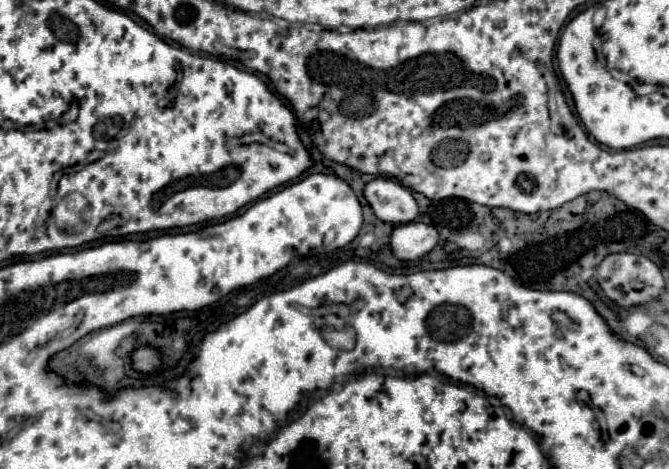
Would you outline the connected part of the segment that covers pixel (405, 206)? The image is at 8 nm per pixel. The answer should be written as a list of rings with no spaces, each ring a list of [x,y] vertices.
[[[378,177],[366,185],[364,195],[376,217],[382,221],[402,225],[418,217],[418,205],[412,197],[412,191],[400,185],[396,179]]]

